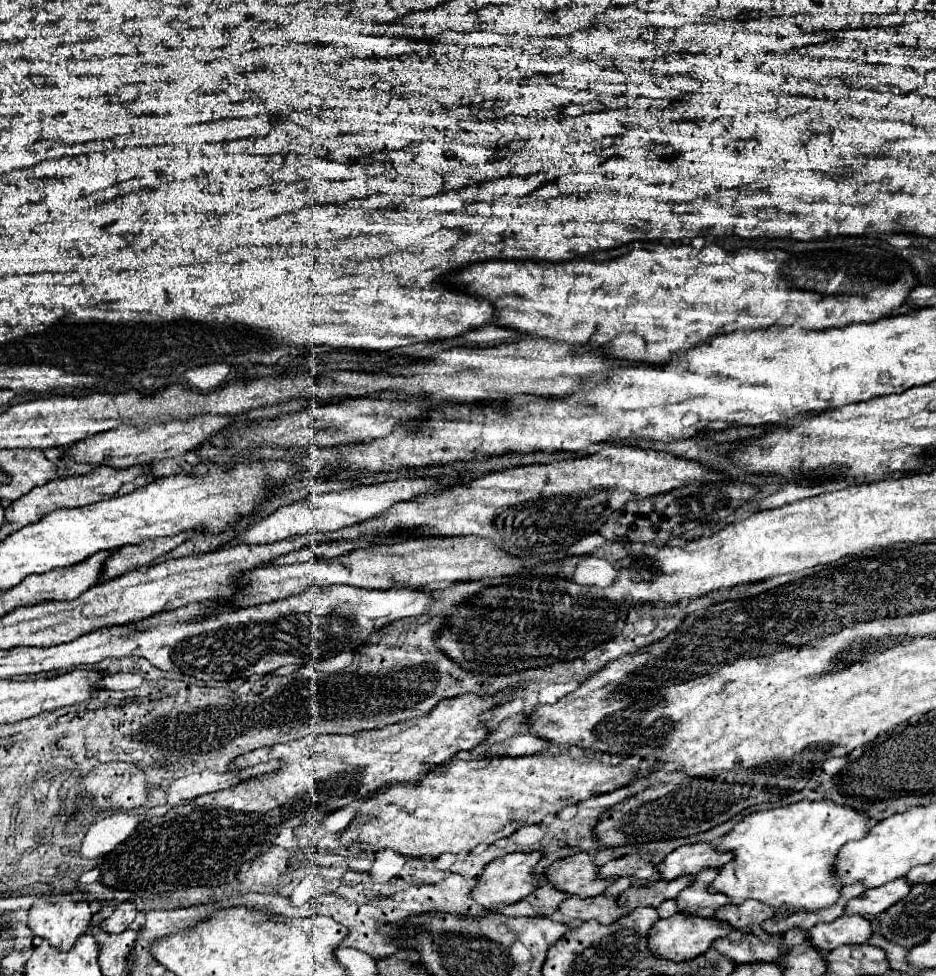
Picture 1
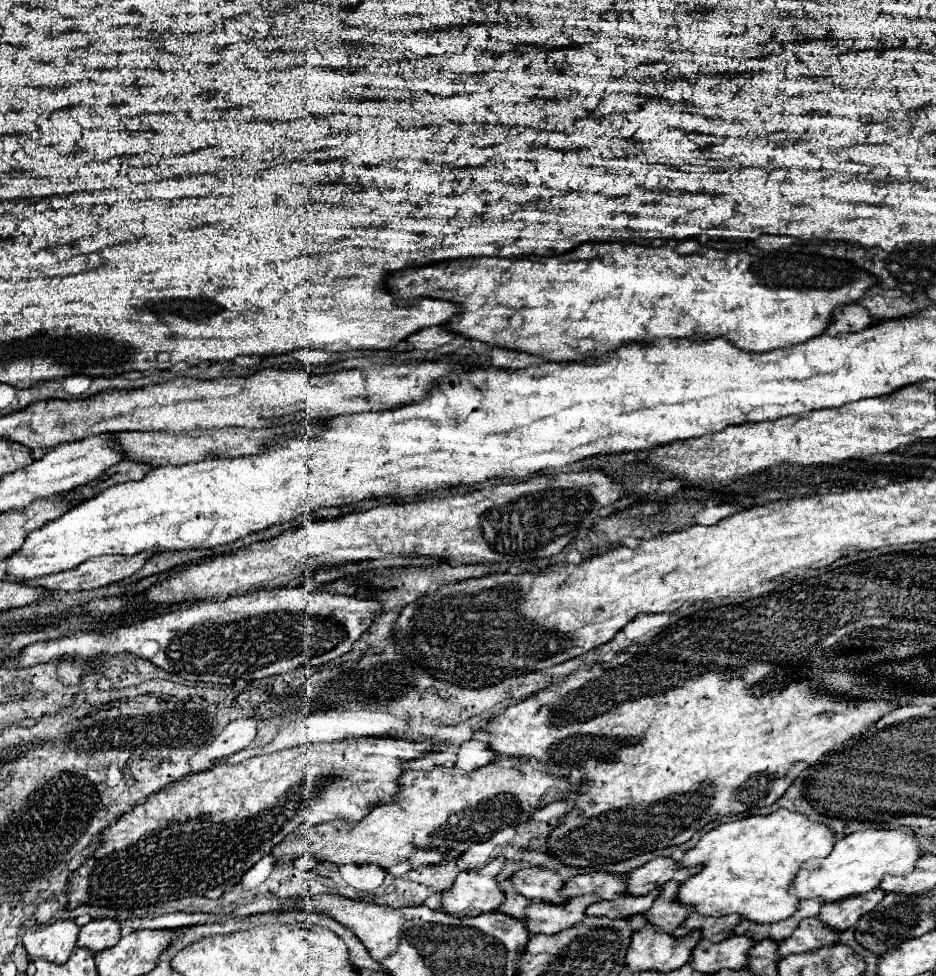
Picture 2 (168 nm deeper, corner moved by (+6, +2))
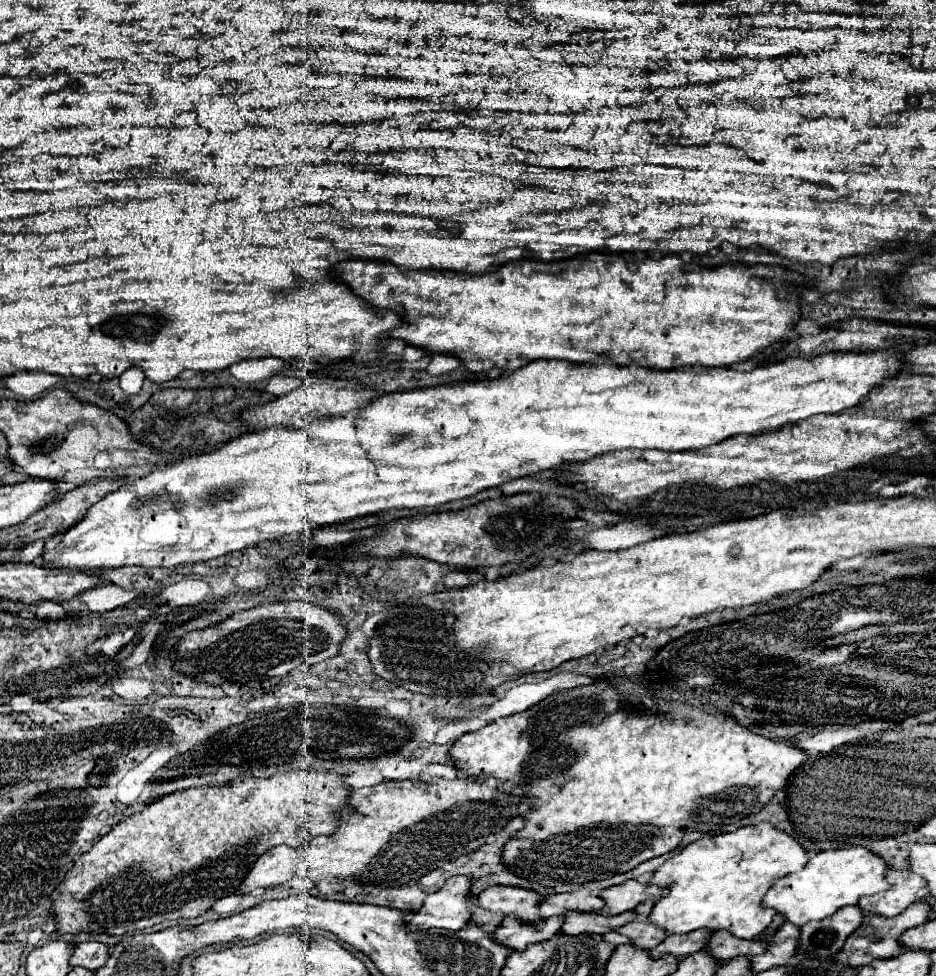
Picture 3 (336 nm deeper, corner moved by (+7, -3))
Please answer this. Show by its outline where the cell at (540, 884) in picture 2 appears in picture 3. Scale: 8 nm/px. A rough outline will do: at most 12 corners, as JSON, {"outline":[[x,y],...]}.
{"outline":[[493,885],[481,907],[527,923],[541,919],[537,891]]}

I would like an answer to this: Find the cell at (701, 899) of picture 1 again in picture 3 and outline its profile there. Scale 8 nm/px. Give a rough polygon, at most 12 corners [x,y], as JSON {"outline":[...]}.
{"outline":[[655,901],[635,907],[635,921],[617,929],[647,951],[667,937],[647,921]]}

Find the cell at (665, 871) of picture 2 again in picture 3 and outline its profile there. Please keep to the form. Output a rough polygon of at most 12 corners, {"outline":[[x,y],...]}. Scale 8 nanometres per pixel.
{"outline":[[637,879],[605,889],[601,913],[619,915],[645,899],[659,899],[667,889]]}

